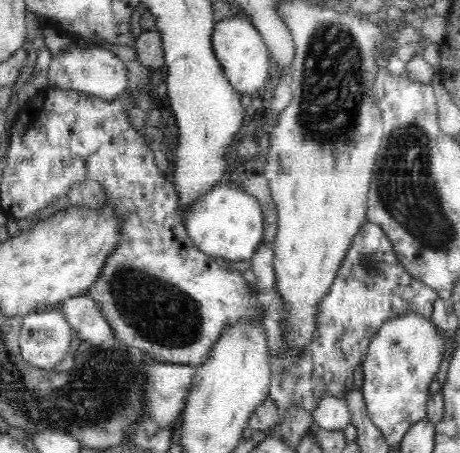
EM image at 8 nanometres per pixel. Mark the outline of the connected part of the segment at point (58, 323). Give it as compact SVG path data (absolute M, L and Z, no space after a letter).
M59 308L26 314L19 337L22 358L33 366L52 369L69 354L72 332Z

